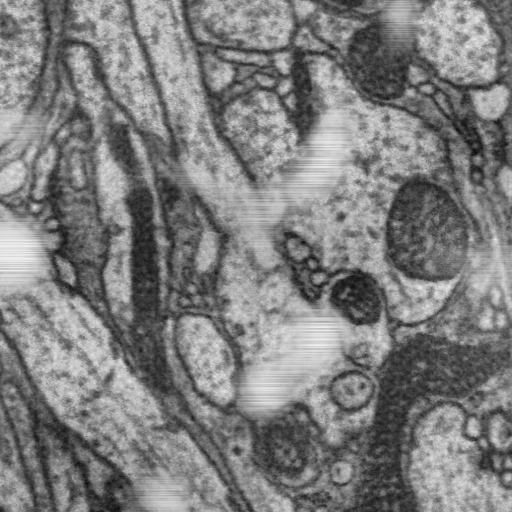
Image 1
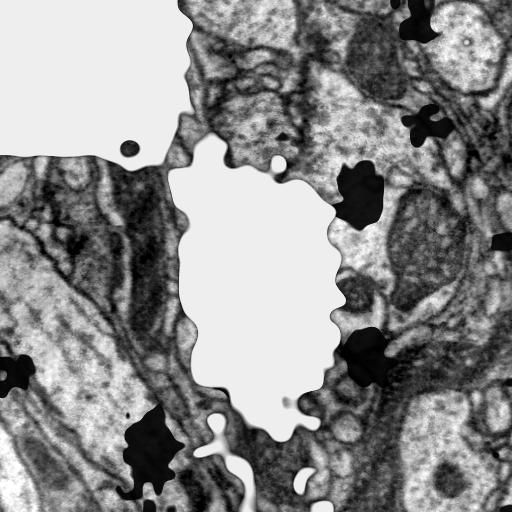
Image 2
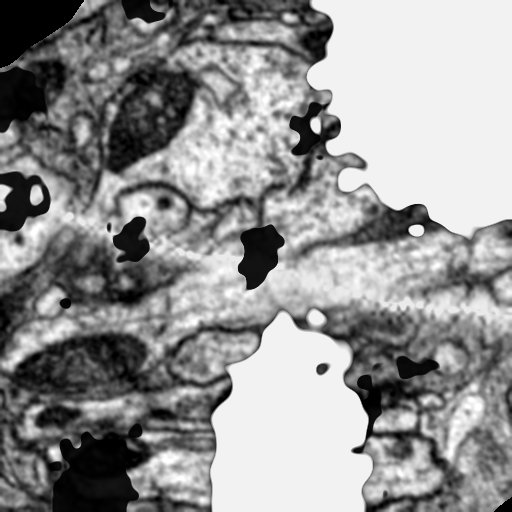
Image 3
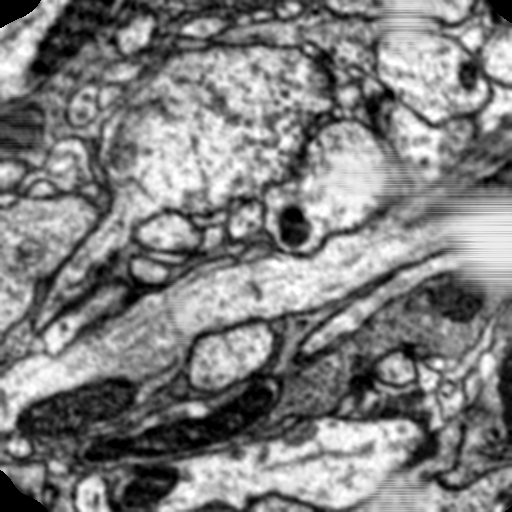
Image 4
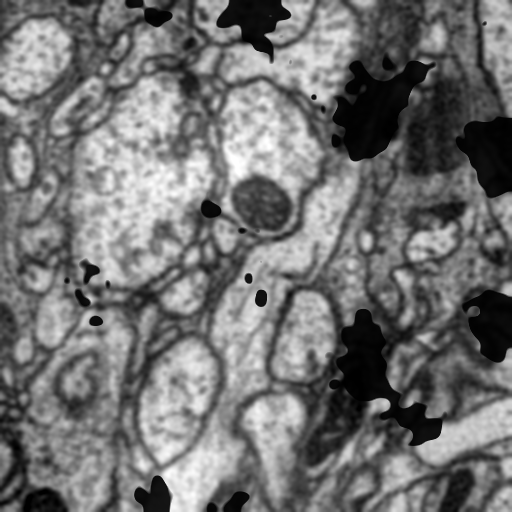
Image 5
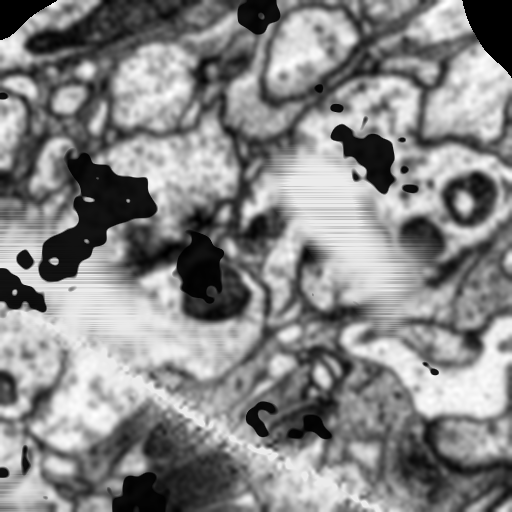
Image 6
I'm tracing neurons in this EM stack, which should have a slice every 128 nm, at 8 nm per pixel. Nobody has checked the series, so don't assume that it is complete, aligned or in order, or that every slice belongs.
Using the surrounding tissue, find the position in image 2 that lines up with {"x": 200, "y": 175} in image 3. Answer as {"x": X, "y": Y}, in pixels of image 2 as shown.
{"x": 346, "y": 247}

